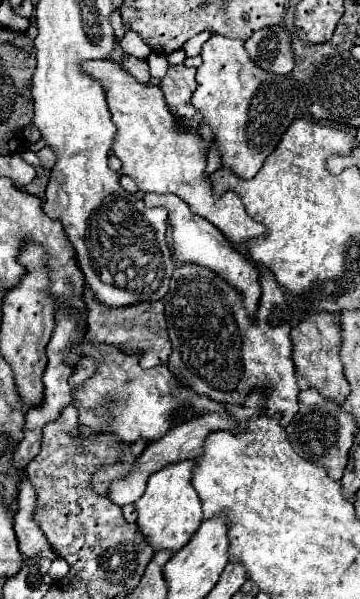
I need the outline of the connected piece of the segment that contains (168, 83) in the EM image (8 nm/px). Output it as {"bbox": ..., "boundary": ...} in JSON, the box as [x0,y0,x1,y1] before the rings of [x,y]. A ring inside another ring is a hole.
{"bbox":[160,65,202,129],"boundary":[[[170,65],[166,75],[160,79],[160,89],[164,93],[164,101],[168,109],[172,109],[174,117],[184,119],[184,129],[200,129],[202,117],[192,107],[190,97],[196,91],[196,69],[186,65]]]}

